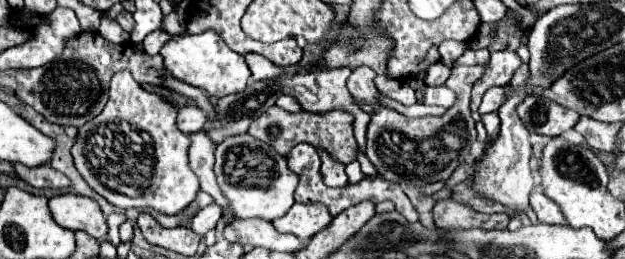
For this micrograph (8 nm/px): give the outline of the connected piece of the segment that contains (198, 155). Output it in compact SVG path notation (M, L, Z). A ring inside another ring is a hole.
M202 131L190 135L190 167L198 175L198 179L202 183L202 191L212 195L214 203L222 207L224 225L230 225L236 217L228 211L228 201L220 193L220 187L216 183L216 175L214 175L214 145Z

